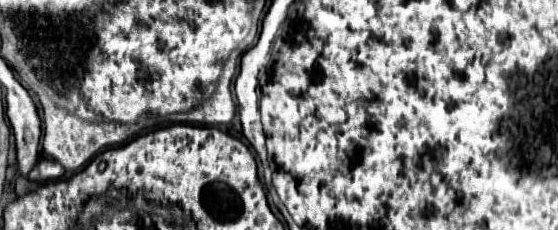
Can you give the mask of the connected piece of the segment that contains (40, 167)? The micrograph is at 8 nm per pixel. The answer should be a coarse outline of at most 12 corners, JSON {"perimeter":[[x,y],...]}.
{"perimeter":[[39,159],[29,179],[45,183],[63,177],[65,169],[53,159]]}

